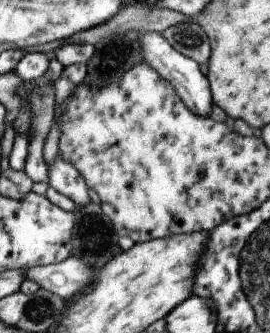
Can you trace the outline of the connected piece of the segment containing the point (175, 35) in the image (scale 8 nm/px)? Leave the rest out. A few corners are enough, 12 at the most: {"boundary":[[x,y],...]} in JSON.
{"boundary":[[177,22],[159,34],[177,53],[201,65],[210,47],[203,28]]}

